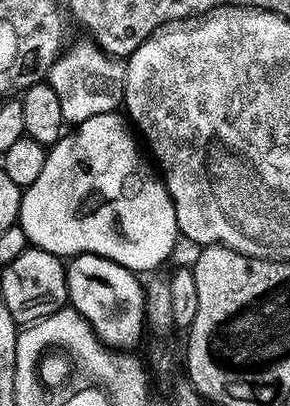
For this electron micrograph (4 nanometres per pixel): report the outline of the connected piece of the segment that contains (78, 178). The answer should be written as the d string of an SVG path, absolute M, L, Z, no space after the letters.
M110 112L75 125L60 137L60 141L51 145L44 157L42 174L24 189L18 225L25 232L27 243L61 258L98 254L137 274L152 272L159 264L169 263L178 239L174 206L163 179L148 169L149 161L135 139L137 137L125 117Z

